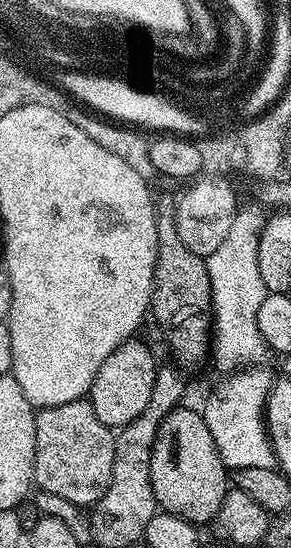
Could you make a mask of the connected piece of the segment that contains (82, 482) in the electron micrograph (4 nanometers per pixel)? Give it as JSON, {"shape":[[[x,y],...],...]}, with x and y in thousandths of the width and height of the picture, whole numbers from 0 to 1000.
{"shape":[[[302,724],[261,726],[230,737],[148,741],[124,750],[120,766],[120,854],[113,876],[127,894],[158,894],[189,905],[216,905],[216,912],[244,912],[244,920],[282,927],[313,927],[368,898],[368,883],[381,883],[381,847],[395,847],[392,786],[326,759],[326,745]]]}

